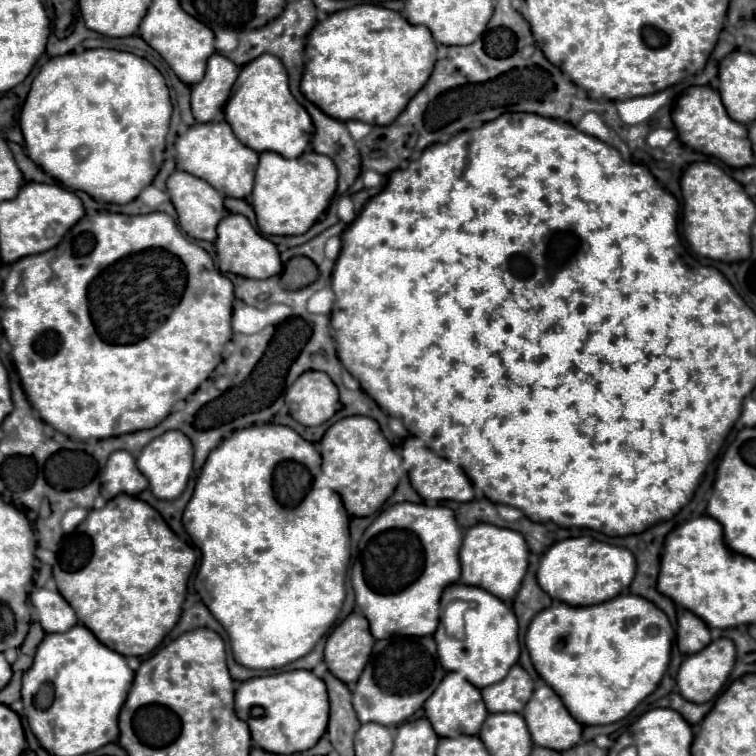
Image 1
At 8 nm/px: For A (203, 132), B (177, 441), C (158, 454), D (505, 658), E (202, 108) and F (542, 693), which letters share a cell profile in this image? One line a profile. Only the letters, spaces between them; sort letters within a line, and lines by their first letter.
A
B C
D
E
F

